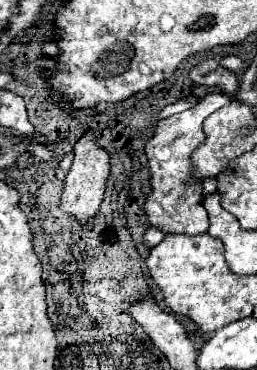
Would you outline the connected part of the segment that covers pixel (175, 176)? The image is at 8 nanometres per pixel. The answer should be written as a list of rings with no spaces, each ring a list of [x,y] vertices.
[[[212,92],[200,98],[194,108],[158,122],[152,140],[146,144],[152,192],[148,194],[142,208],[146,212],[148,224],[176,234],[202,234],[208,230],[208,212],[204,212],[202,206],[202,182],[192,174],[192,152],[204,142],[204,118],[226,104],[230,104],[230,96]]]

